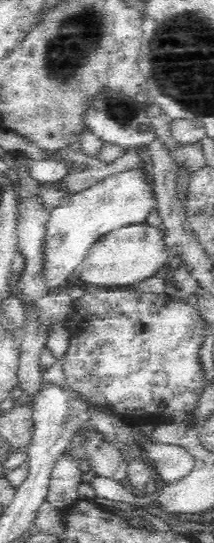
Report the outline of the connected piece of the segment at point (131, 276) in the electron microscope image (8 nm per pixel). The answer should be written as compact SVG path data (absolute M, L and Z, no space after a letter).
M146 223L132 224L108 232L97 240L84 258L79 278L88 284L98 284L101 288L133 288L142 280L158 274L158 271L170 262L164 238L162 228L153 228Z

